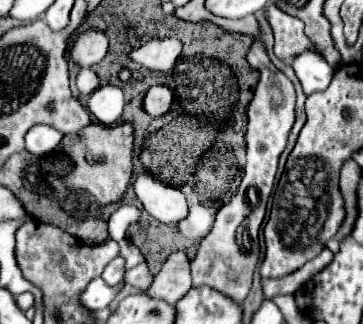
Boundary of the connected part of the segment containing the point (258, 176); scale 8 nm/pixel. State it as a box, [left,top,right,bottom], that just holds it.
[191,42,295,304]

